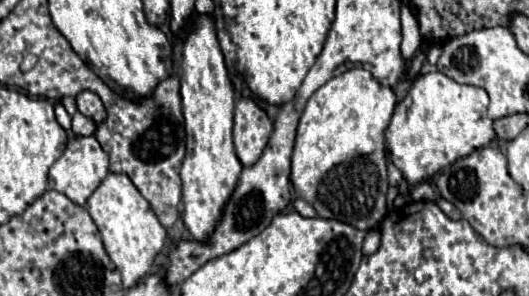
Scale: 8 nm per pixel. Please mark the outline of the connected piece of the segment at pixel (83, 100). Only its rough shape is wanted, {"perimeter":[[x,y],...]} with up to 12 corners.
{"perimeter":[[95,92],[77,94],[77,110],[97,124],[105,120],[103,102]]}

